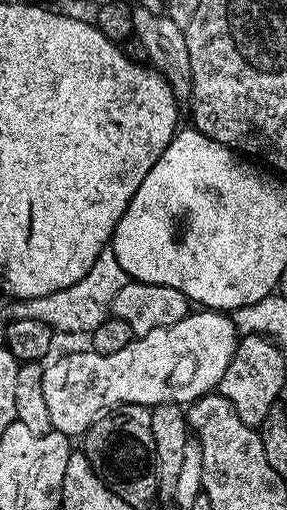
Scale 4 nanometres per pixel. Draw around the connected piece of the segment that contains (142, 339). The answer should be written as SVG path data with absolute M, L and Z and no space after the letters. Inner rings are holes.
M200 308L195 311L196 314L196 330L192 330L188 334L188 325L190 324L188 318L178 320L178 324L170 324L166 328L154 328L154 332L146 332L139 336L133 337L130 344L126 344L125 348L119 352L110 352L109 354L99 354L97 350L85 348L74 352L68 356L58 359L56 362L50 363L45 367L43 374L43 391L45 393L46 406L50 411L50 420L55 433L64 434L69 438L83 437L90 427L92 427L97 420L105 418L108 414L113 413L126 406L166 406L169 404L191 404L196 399L201 398L203 394L213 393L219 387L222 376L226 376L226 368L230 364L230 360L236 351L236 344L238 341L238 331L235 321L227 313L219 310L210 310L207 308Z

